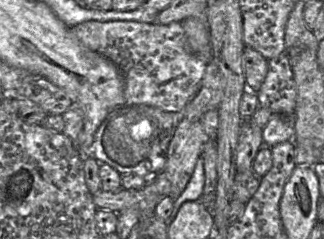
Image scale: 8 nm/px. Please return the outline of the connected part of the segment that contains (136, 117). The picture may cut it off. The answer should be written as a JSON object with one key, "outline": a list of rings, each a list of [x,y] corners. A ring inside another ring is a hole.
{"outline":[[[123,105],[109,112],[98,127],[91,147],[92,155],[99,163],[113,167],[121,175],[133,173],[144,178],[150,178],[164,170],[167,150],[178,122],[178,116],[157,107],[147,105]]]}

